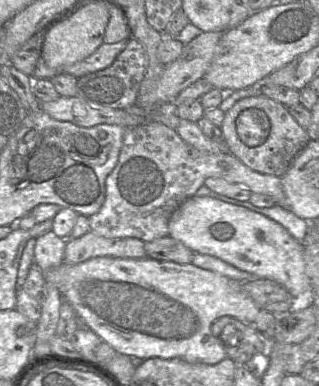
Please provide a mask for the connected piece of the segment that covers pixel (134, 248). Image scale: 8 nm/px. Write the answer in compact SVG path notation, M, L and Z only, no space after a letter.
M90 231L79 238L66 239L65 263L71 265L78 264L94 257L142 259L146 258L147 255L144 242L137 238L106 238Z

